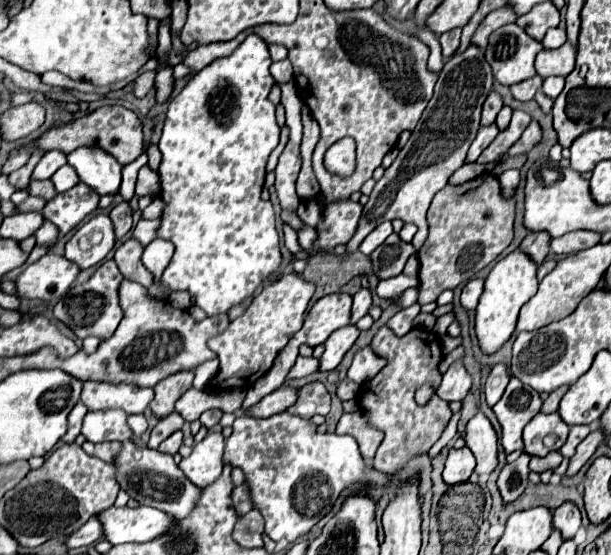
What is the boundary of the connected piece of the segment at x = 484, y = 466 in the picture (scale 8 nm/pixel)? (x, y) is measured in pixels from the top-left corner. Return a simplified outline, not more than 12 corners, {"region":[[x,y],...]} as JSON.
{"region":[[477,412],[465,430],[465,446],[477,458],[479,486],[497,466],[497,434]]}

